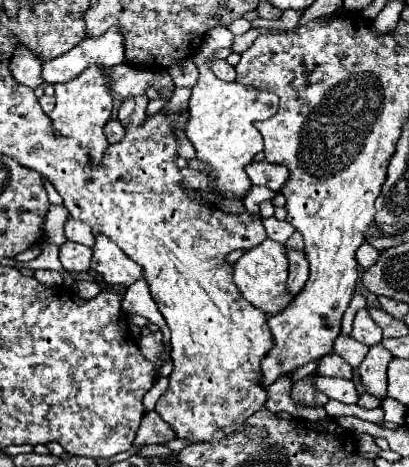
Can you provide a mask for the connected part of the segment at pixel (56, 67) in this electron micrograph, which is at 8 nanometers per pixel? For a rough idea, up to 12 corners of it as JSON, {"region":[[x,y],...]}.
{"region":[[110,28],[44,62],[48,84],[78,78],[90,64],[124,62],[124,36]]}

